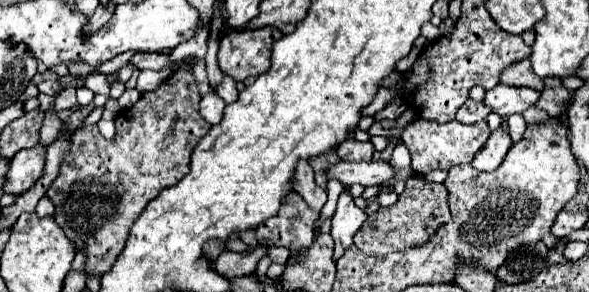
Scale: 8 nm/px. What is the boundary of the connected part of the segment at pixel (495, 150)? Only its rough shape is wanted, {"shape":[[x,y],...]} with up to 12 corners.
{"shape":[[492,132],[472,166],[494,172],[508,154],[508,132]]}

